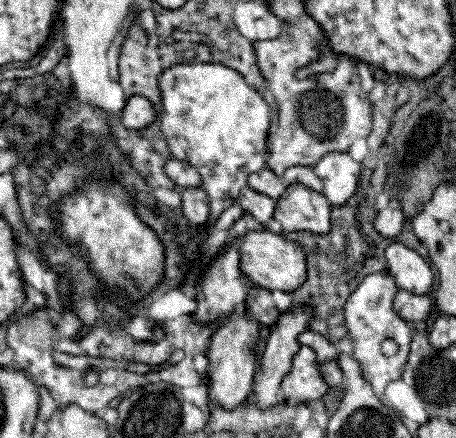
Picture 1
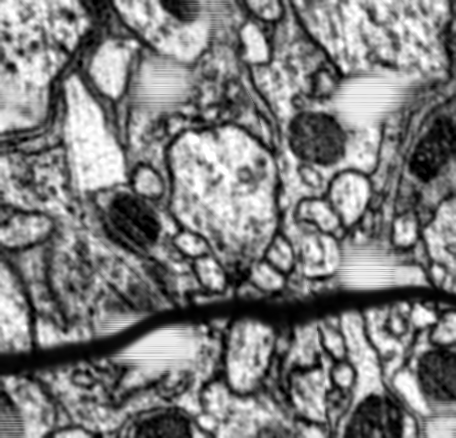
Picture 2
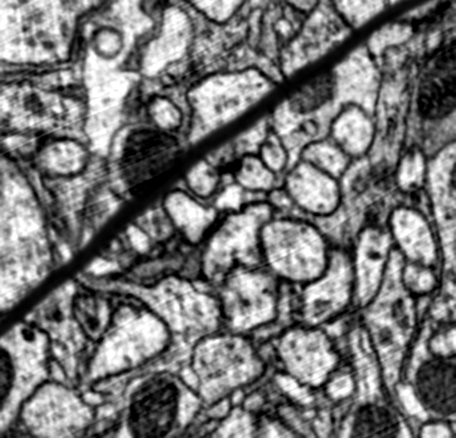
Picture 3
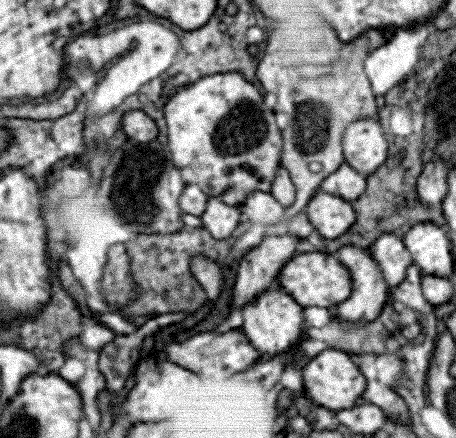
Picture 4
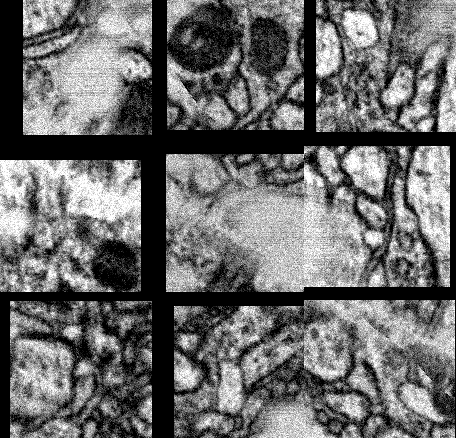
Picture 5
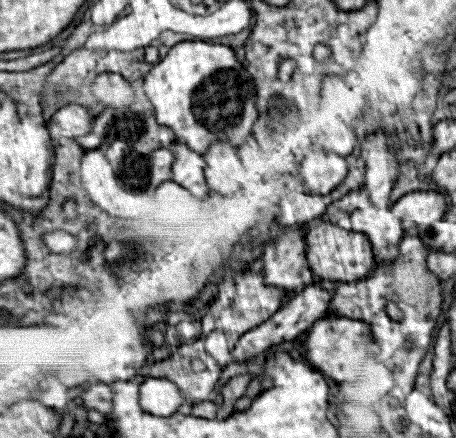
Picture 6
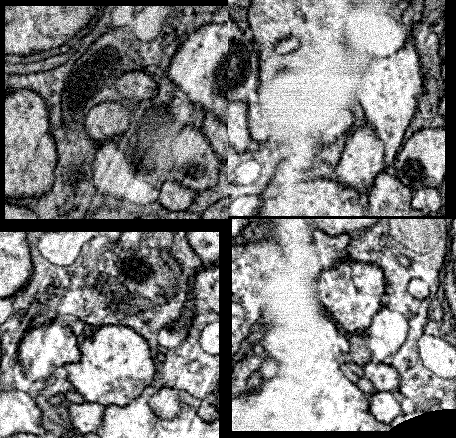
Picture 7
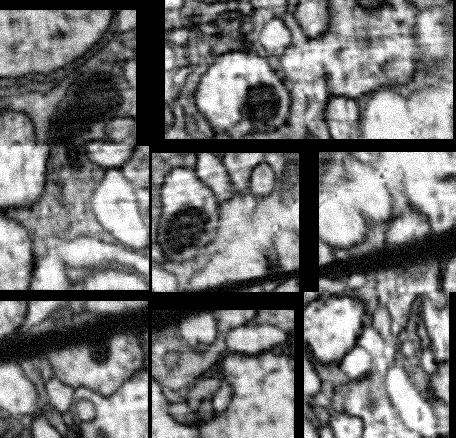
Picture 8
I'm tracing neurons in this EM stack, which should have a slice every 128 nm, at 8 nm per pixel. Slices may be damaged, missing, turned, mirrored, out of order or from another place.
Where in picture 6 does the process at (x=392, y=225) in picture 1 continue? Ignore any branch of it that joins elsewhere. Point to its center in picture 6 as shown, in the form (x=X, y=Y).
(x=448, y=134)

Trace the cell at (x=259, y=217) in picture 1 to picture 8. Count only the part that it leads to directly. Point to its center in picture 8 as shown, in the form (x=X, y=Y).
(x=240, y=163)

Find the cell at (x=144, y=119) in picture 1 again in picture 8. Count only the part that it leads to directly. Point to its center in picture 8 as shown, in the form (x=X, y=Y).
(x=129, y=133)

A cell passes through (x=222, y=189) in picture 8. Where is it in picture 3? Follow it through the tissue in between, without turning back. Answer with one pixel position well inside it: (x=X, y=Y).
(x=202, y=178)

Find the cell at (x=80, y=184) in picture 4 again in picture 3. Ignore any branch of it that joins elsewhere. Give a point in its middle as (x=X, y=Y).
(x=64, y=158)

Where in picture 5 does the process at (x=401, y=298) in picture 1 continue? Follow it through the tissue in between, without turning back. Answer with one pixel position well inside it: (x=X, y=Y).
(x=376, y=216)

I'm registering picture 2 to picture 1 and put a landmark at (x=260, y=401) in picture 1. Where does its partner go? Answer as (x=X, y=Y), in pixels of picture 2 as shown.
(x=274, y=425)

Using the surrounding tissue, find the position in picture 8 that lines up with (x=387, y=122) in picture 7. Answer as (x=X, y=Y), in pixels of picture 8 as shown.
(x=430, y=226)

